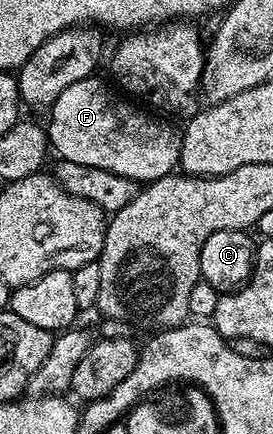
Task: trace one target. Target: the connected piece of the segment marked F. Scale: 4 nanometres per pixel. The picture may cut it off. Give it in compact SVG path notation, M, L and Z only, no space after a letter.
M90 77L75 81L75 85L67 85L67 89L63 89L53 102L47 122L52 150L58 151L56 154L60 158L75 161L75 165L107 169L107 173L119 173L119 177L133 179L138 185L174 174L181 161L178 128L164 123L161 120L164 118L134 105L128 98L112 95L105 88L104 81L97 78Z

